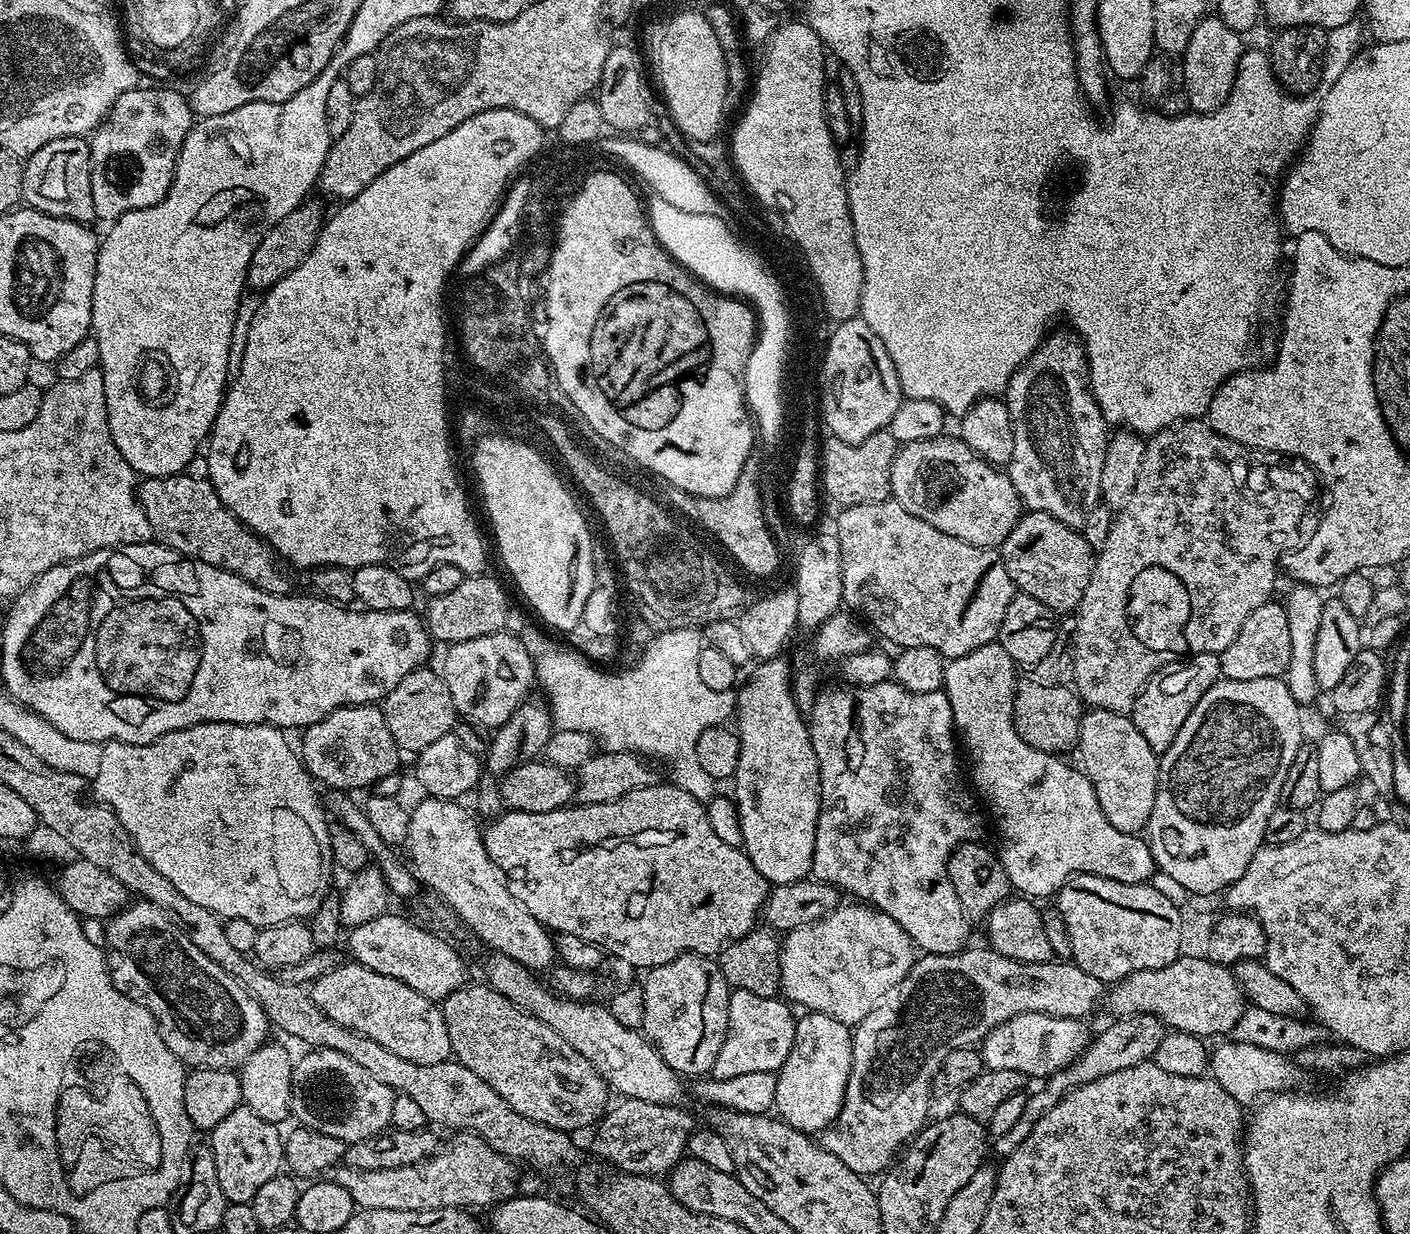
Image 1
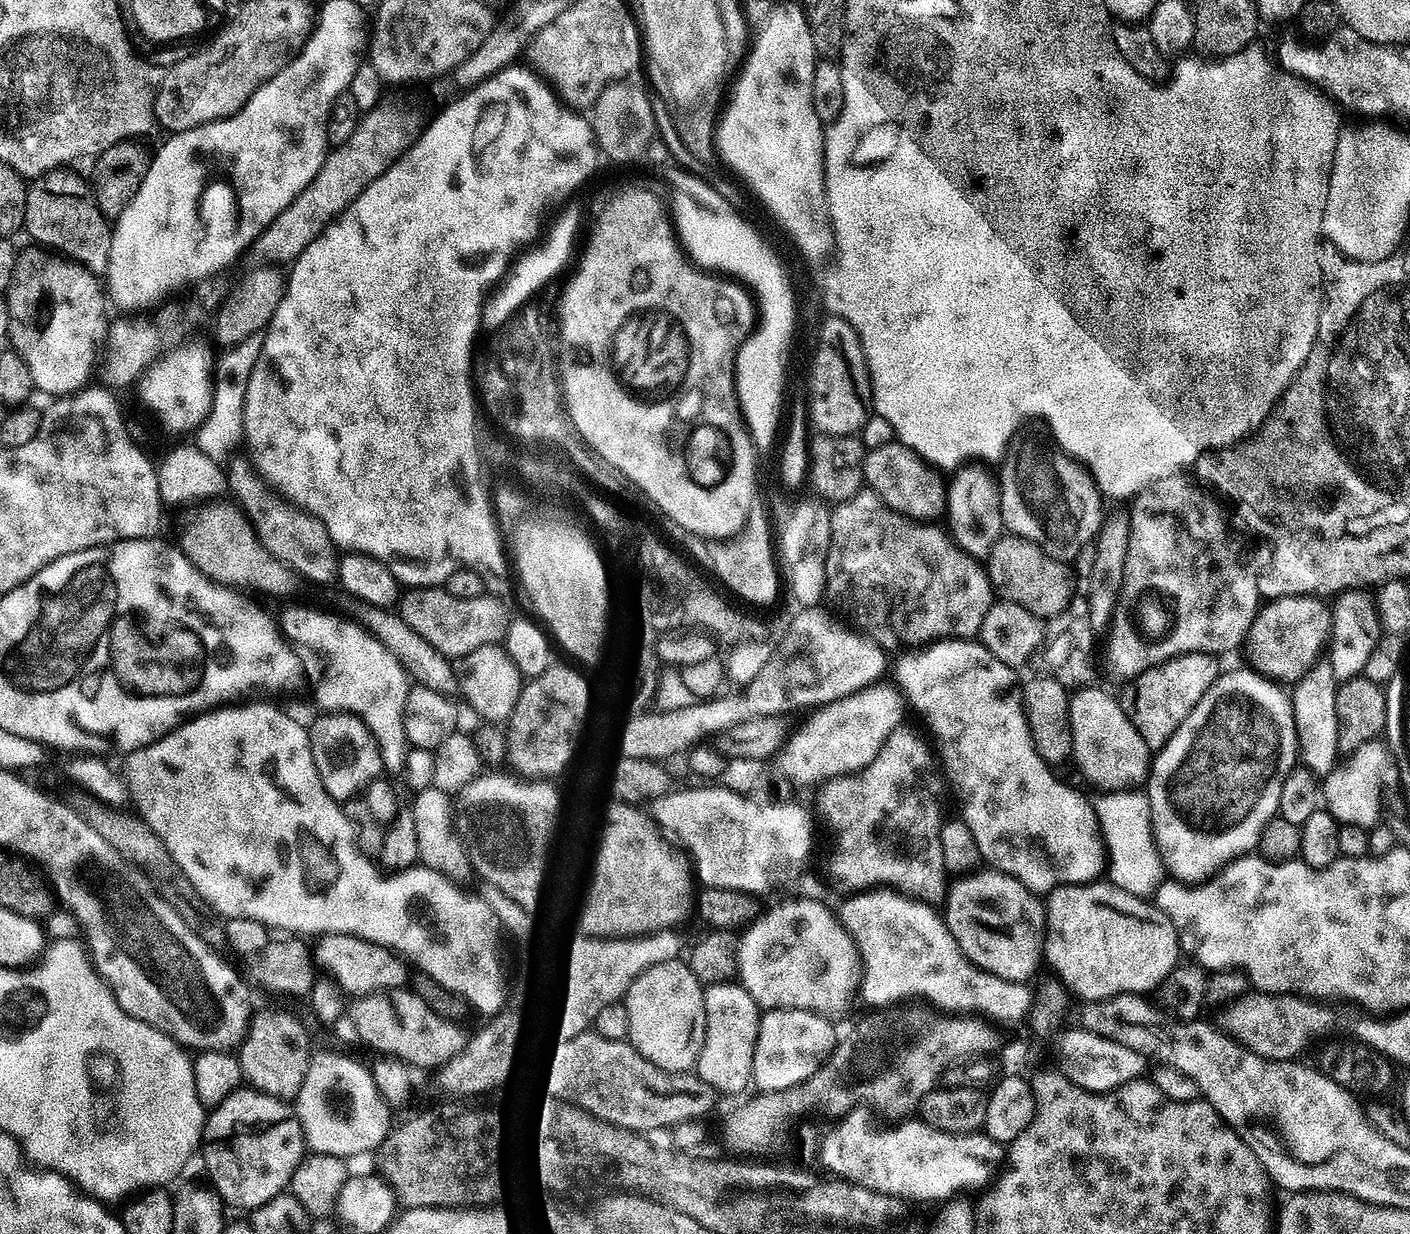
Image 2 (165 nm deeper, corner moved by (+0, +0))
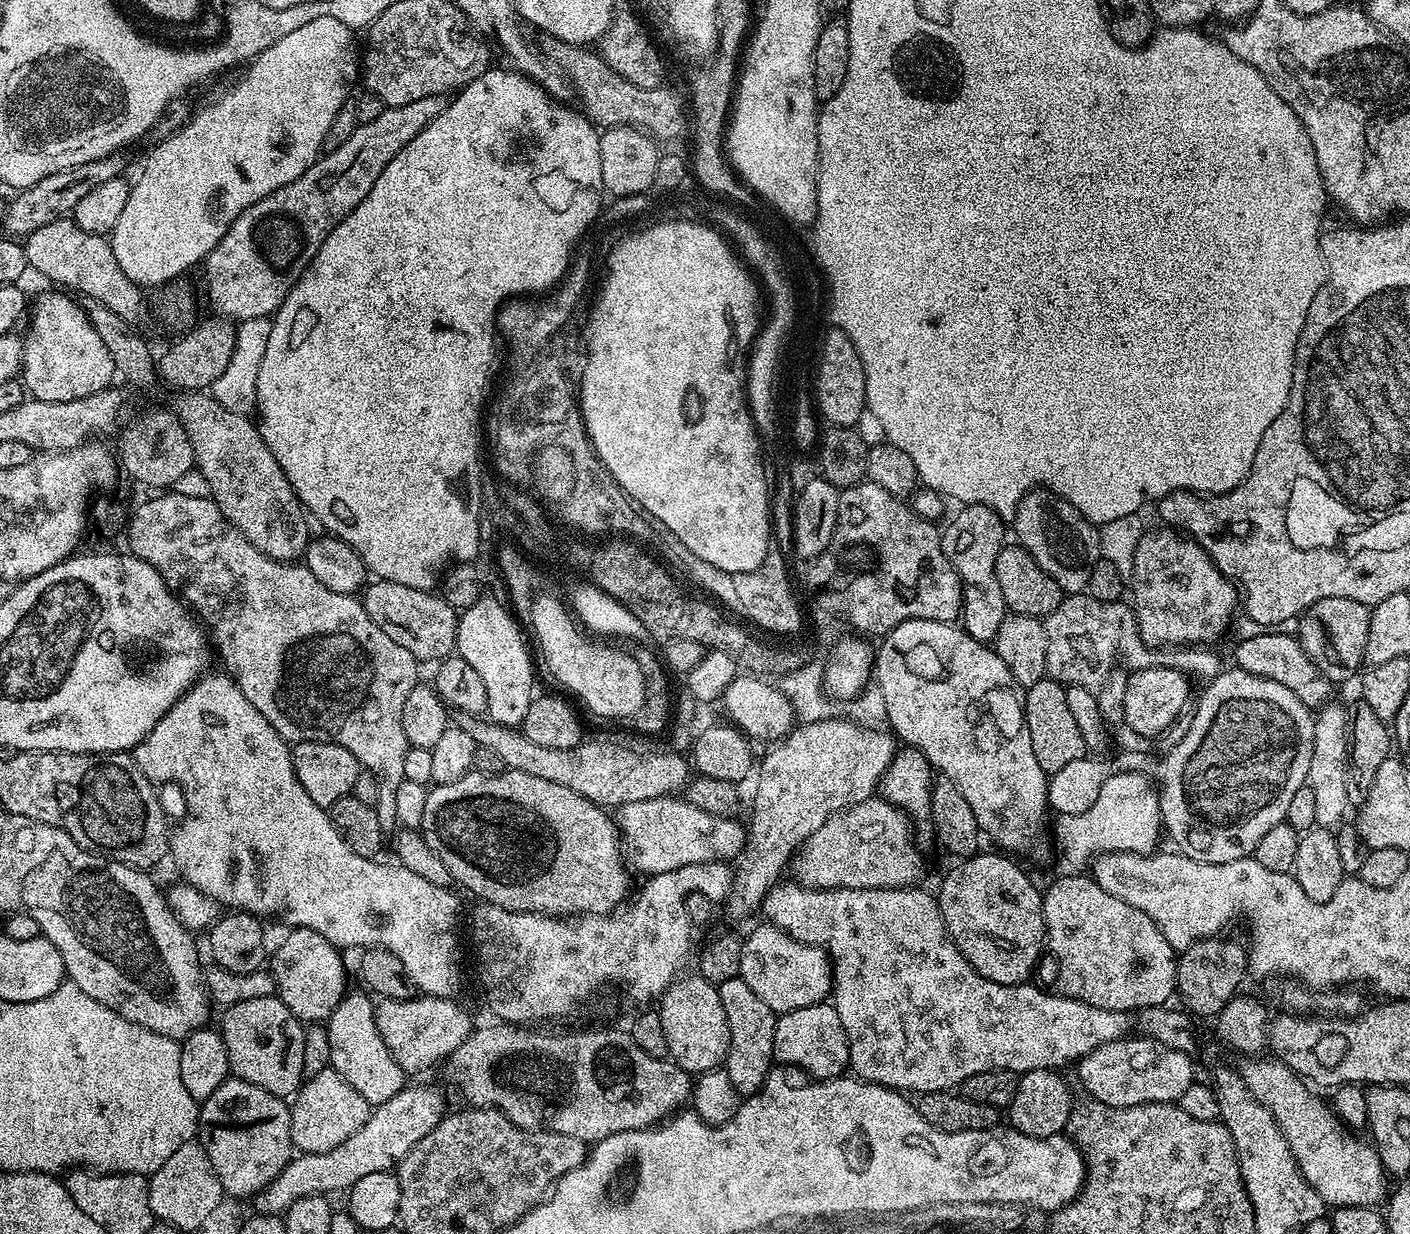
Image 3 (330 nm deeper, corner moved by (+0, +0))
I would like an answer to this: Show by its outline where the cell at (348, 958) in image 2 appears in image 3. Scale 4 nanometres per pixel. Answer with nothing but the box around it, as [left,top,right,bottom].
[274,927,346,1022]

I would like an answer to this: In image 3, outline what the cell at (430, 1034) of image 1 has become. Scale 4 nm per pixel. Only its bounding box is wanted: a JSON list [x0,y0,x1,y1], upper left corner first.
[376,994,474,1072]

